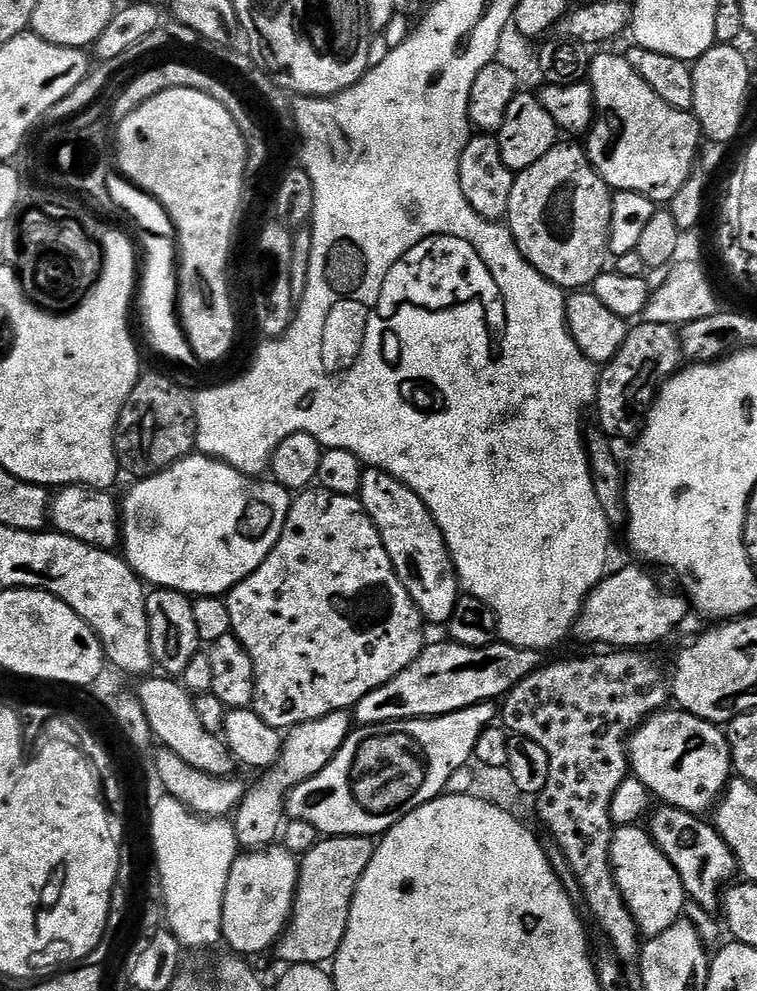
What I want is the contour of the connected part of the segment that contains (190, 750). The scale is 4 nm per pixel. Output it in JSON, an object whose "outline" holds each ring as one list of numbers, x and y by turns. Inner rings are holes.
{"outline":[[163,675,155,676,145,679,141,683,145,684,138,689,140,701,146,710,146,718,152,727,153,737,159,743,161,740,164,743,161,745,165,749,178,754,182,762,190,762,194,770,202,770,206,774,215,776,231,777,235,773,232,771,238,768,238,761,223,739,217,733,206,730,206,726,202,724,202,718,198,718,193,693,175,679,165,678]]}

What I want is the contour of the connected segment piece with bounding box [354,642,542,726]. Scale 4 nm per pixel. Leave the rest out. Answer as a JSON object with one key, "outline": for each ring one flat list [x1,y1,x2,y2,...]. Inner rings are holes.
{"outline":[[455,642,429,643,420,657,402,674,390,678,378,690,357,702,354,720,357,725,389,724,399,720,445,716,475,704,499,701,508,695,522,678,534,674,542,666,541,653,534,648,515,648,497,642,485,648,471,648]]}

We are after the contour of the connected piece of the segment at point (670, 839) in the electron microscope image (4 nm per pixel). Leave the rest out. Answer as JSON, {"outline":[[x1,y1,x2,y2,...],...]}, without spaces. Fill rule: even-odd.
{"outline":[[671,806,658,808,651,813,646,824,652,841,666,854,674,870,678,870,687,899,696,900,692,902,705,908,708,913,715,913,715,908,717,911,721,907,722,893,737,879,736,855,716,829,715,823,708,821,707,824,703,815]]}

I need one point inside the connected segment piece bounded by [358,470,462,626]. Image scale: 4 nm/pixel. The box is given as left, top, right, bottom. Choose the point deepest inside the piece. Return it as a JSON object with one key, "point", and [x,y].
{"point":[416,545]}

